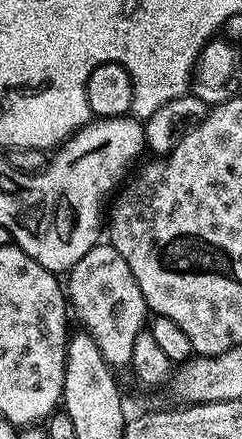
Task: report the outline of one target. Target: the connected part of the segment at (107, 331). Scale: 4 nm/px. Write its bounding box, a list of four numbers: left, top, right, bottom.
[65,244,149,367]

